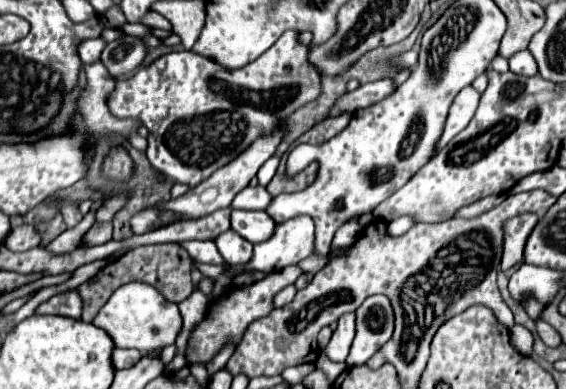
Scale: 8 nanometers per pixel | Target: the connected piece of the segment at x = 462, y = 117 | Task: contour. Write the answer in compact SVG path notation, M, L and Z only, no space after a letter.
M466 86L452 102L450 106L450 114L446 118L446 126L444 126L444 132L442 132L442 138L438 140L438 146L436 146L436 152L438 154L460 130L466 128L466 124L472 120L476 108L478 108L478 100L480 100L480 94L472 88L472 86Z

